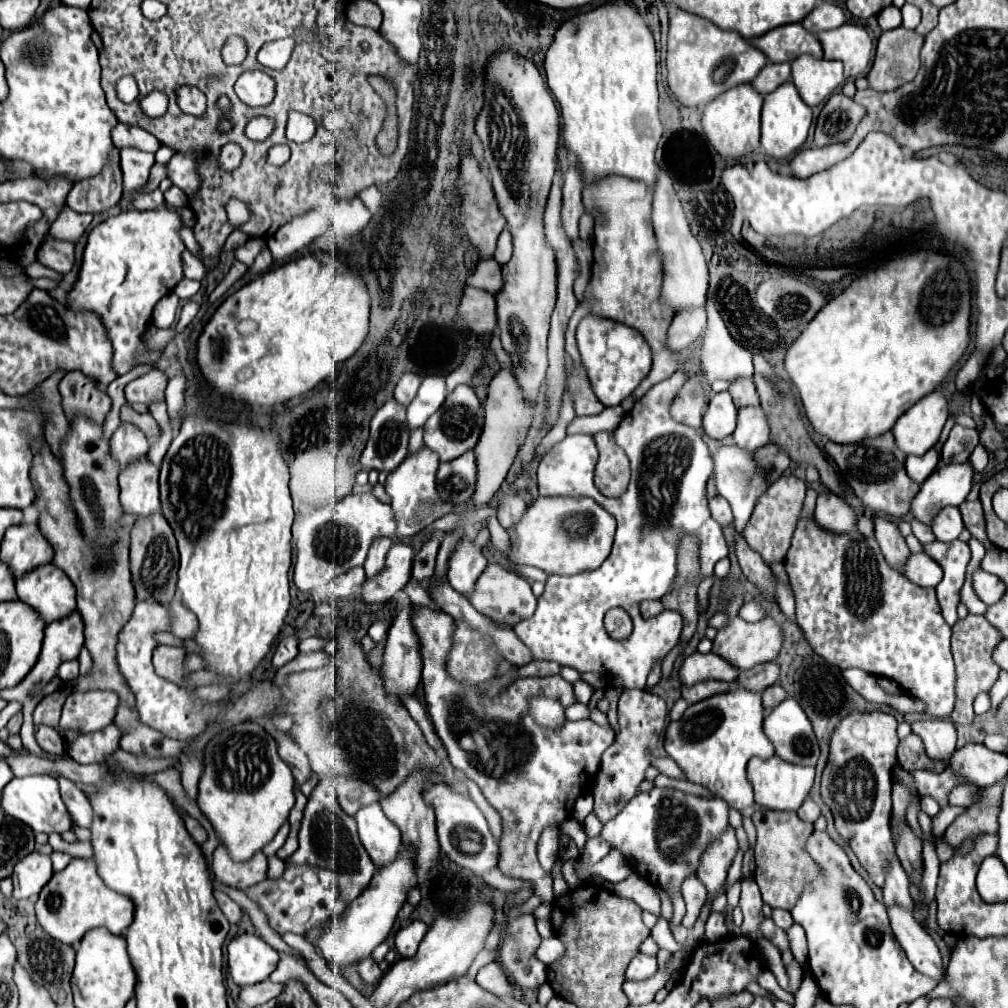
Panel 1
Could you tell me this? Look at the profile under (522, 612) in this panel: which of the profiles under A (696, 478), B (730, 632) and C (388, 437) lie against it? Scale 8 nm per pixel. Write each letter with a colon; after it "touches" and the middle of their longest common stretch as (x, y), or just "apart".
A: touches (530, 616)
B: apart
C: apart

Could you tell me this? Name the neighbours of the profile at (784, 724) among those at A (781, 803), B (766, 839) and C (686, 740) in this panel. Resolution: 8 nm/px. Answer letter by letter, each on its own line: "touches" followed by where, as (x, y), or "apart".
A: touches (792, 762)
B: apart
C: touches (767, 735)

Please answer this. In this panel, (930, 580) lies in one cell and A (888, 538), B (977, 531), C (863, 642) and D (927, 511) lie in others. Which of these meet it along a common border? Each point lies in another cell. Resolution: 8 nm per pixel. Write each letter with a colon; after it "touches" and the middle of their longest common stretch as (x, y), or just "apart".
A: touches (906, 563)
B: apart
C: touches (916, 583)
D: apart

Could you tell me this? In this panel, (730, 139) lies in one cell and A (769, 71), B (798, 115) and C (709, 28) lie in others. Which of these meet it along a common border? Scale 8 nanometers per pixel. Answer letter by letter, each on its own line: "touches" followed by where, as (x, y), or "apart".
A: touches (756, 89)
B: touches (759, 122)
C: touches (725, 91)

